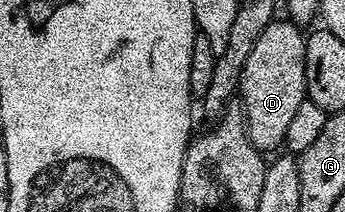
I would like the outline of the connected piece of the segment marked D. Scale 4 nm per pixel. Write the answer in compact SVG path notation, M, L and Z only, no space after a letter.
M275 20L263 28L247 64L239 87L239 102L245 116L245 129L253 147L262 152L280 147L287 136L287 127L305 96L305 40L302 27L296 22Z

